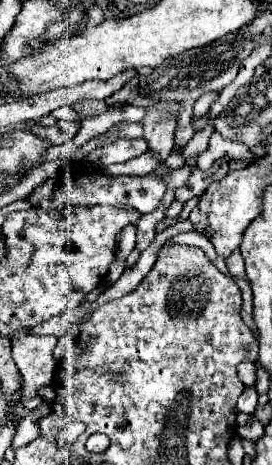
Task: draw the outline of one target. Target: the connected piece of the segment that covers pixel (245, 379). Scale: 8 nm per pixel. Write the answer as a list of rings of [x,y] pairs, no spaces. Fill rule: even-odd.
[[[242,363],[242,365],[238,365],[238,375],[240,375],[240,381],[246,387],[254,385],[254,381],[256,381],[256,365],[254,363]]]

